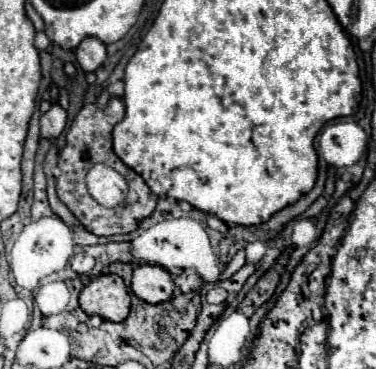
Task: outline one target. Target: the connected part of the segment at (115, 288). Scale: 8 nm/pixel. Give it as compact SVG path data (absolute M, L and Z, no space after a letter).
M102 274L90 280L80 292L80 308L104 320L122 322L130 312L130 294L116 274Z

